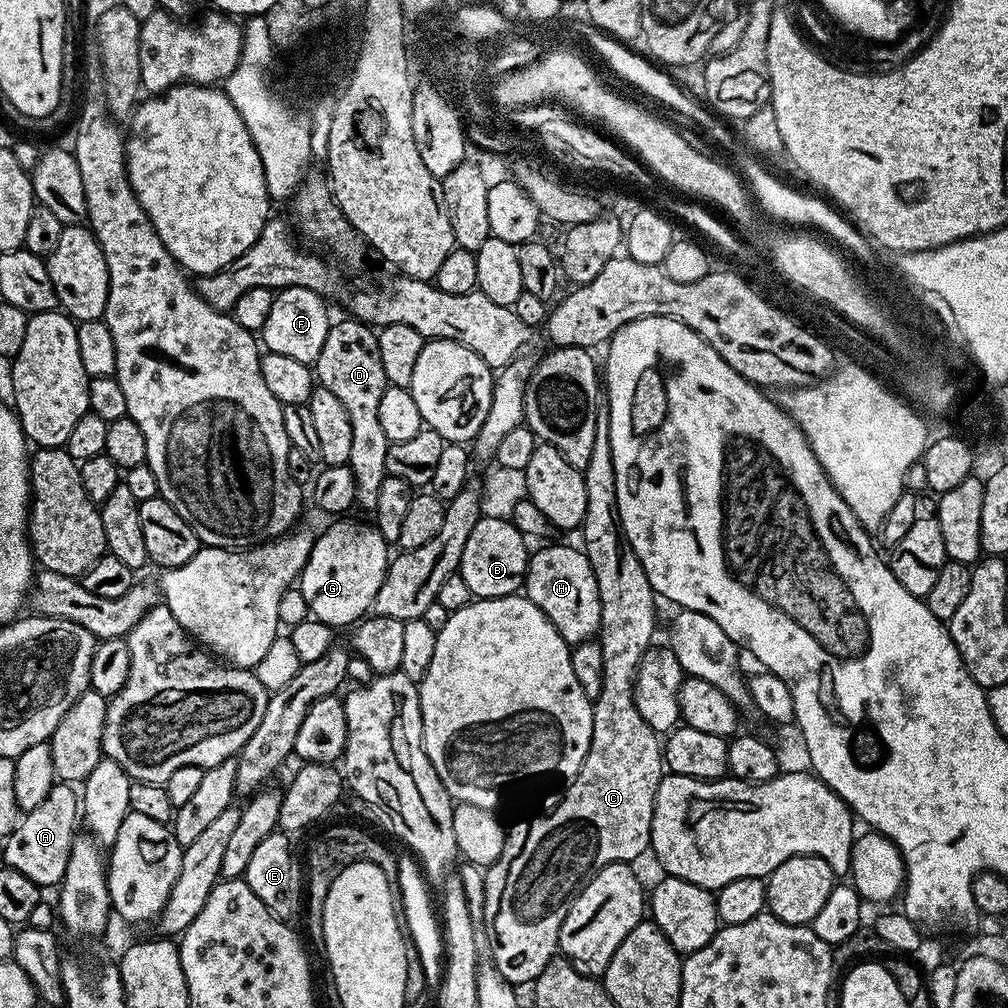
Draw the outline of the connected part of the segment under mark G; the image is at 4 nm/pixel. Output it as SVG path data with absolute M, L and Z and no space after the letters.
M348 518L337 519L337 524L313 539L298 577L298 587L302 598L306 598L309 613L333 630L355 625L369 615L390 563L389 543L376 527L344 519Z

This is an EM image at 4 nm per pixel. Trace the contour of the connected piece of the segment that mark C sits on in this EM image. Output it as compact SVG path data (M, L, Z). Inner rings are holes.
M602 398L597 404L598 410L598 426L594 426L594 451L590 453L590 462L586 462L586 466L582 469L584 473L584 481L586 482L586 518L582 525L582 533L584 532L584 544L582 543L582 550L587 554L590 566L594 570L594 578L598 582L598 598L600 599L600 630L598 639L602 646L602 690L594 698L592 706L592 737L590 738L590 750L586 754L586 758L582 762L580 772L573 776L571 781L563 785L564 792L549 791L549 796L541 795L539 797L540 805L533 810L529 816L524 816L517 822L513 828L507 829L504 845L502 846L502 854L492 864L487 865L484 873L484 918L482 921L482 928L488 931L488 948L492 965L498 970L498 974L502 974L502 978L506 978L506 982L510 982L514 986L531 985L538 978L538 974L542 974L542 970L546 970L546 966L557 955L560 947L560 930L562 928L562 918L566 918L566 914L572 905L572 899L591 882L596 875L601 872L607 864L618 864L621 862L636 862L643 852L649 851L652 842L652 815L654 814L654 802L658 794L658 786L660 781L666 775L666 765L664 762L664 754L662 751L662 740L657 732L650 726L646 726L646 718L642 718L642 714L638 714L638 706L634 706L634 698L632 697L632 687L636 681L636 671L642 662L642 654L646 654L648 648L653 647L654 640L652 635L656 632L656 603L658 597L656 592L650 586L650 578L646 578L646 570L642 566L642 562L638 558L638 554L634 554L634 550L630 546L630 542L624 533L624 527L620 521L618 514L618 486L614 478L614 458L610 450L610 414L607 399Z

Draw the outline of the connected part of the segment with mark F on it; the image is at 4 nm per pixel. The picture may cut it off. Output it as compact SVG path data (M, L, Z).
M282 288L273 295L270 315L258 333L263 347L274 354L286 354L309 366L315 365L322 354L322 342L330 327L325 297L309 288Z

